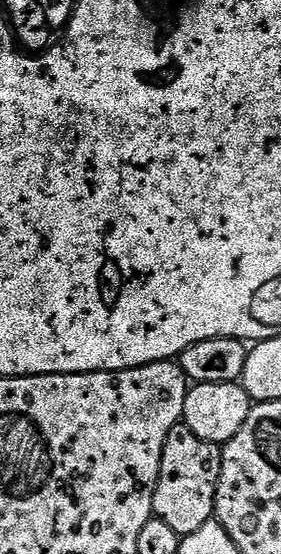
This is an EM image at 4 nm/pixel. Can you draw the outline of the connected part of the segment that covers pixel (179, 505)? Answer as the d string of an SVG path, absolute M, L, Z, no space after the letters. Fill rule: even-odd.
M177 425L170 429L170 437L166 437L166 445L162 449L158 485L154 489L152 509L155 518L166 521L166 525L182 537L194 533L194 529L202 529L216 510L221 454L217 444L202 441L202 437L195 435L189 427Z

